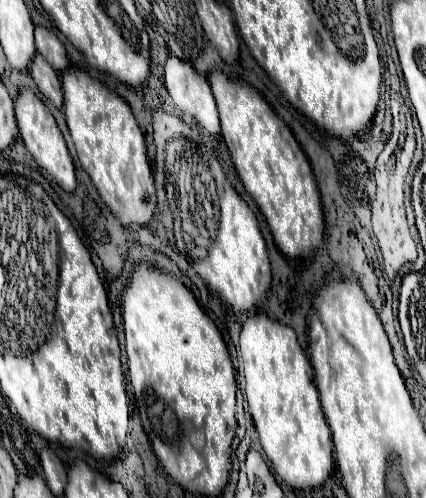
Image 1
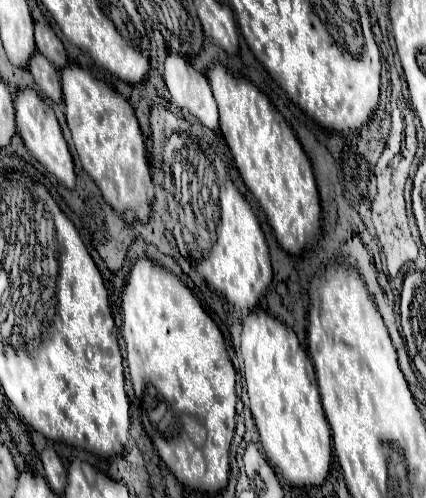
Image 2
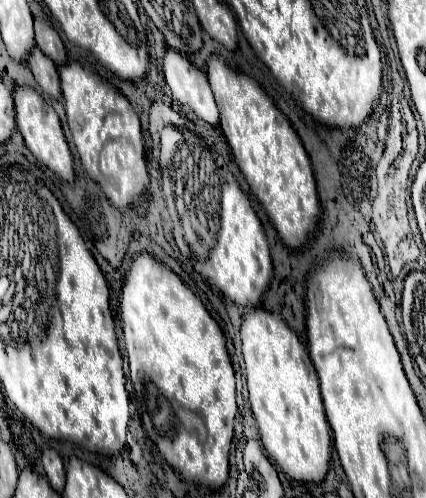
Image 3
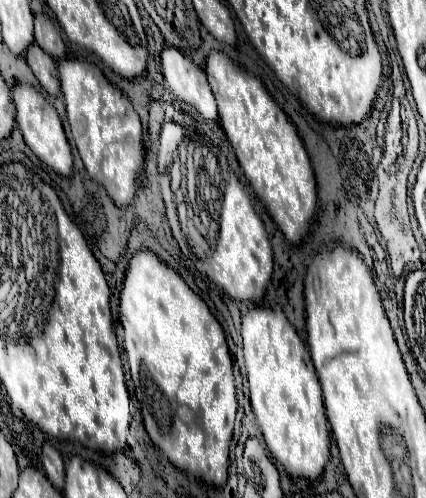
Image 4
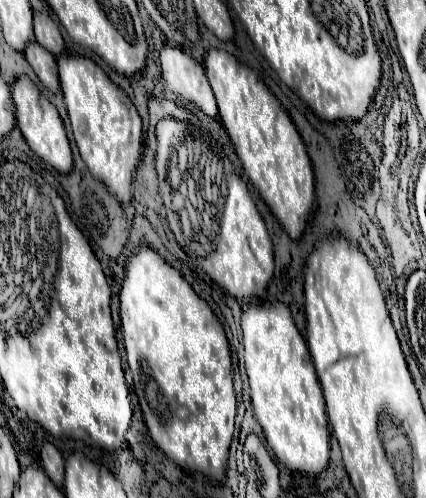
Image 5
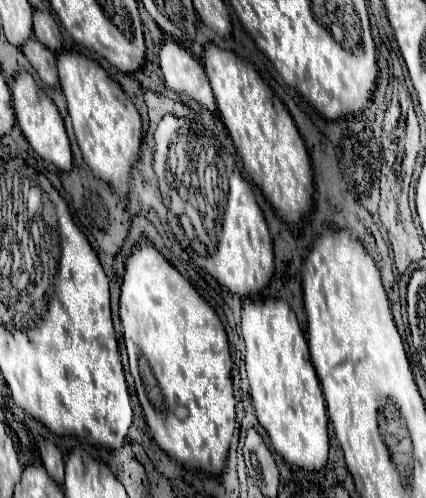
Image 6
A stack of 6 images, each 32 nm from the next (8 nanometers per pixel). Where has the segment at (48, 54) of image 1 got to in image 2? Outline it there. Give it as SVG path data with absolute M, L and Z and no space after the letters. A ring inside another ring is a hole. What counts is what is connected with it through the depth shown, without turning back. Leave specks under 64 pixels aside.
M36 22L36 50L42 56L46 56L58 70L68 64L66 50L60 38L54 34L54 30L46 22Z

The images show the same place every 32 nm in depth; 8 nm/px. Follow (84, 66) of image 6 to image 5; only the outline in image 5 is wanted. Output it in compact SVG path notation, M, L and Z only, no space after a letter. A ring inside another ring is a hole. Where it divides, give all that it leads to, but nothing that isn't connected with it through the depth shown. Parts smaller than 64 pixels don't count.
M60 56L58 72L74 140L84 164L118 202L130 202L132 174L138 168L142 156L142 120L134 104L126 92L120 90L90 58Z

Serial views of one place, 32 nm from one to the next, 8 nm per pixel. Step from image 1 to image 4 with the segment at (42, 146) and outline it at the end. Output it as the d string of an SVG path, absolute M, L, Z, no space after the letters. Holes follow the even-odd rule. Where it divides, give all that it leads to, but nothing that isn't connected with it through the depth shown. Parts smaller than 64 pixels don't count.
M16 84L12 88L12 98L16 104L16 124L24 136L26 146L36 154L40 162L48 164L56 174L70 178L72 176L72 154L70 154L70 146L68 146L62 122L54 106L46 102L44 96L40 96L40 92L30 84Z

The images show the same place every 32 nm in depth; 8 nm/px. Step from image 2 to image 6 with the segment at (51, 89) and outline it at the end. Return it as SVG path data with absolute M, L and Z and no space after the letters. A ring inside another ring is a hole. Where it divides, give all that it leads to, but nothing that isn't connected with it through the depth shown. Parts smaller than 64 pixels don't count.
M30 38L22 52L26 54L28 62L32 64L32 68L36 70L36 74L40 76L40 80L50 86L50 88L58 88L58 70L56 70L56 54L52 54L46 46L42 46L36 38Z

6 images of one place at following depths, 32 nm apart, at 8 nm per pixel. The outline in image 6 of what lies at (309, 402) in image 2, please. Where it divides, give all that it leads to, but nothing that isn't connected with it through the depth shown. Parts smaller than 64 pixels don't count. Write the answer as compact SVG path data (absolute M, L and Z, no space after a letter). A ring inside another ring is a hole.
M246 300L240 328L246 346L244 360L252 404L258 422L268 432L272 448L290 466L322 470L330 450L326 402L310 362L306 338L292 308L282 300Z

